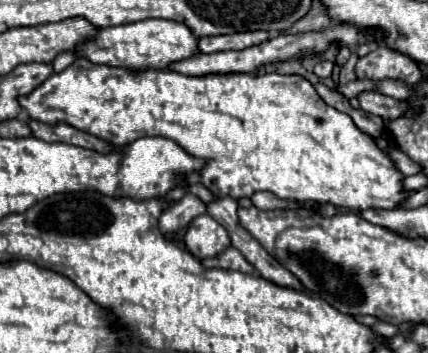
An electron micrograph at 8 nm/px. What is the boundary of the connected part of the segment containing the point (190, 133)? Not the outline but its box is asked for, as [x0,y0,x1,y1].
[17,57,405,209]

